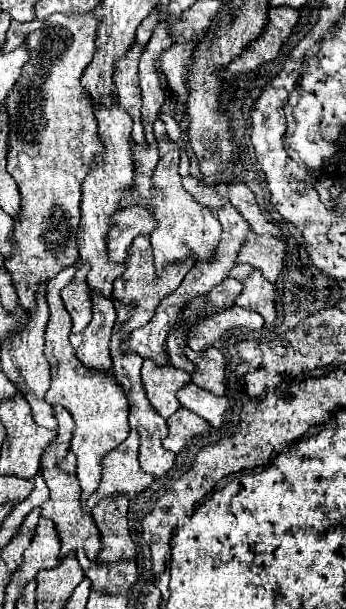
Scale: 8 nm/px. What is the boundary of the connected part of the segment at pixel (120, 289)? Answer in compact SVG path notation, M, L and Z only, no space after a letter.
M141 235L131 245L131 251L129 251L129 257L127 257L125 263L127 263L127 271L119 279L115 279L115 283L113 283L115 285L115 289L113 289L113 301L119 301L123 305L133 305L131 317L125 323L121 323L121 327L119 327L121 339L125 339L137 327L143 327L145 323L149 323L149 319L155 315L155 307L181 285L183 277L193 267L193 259L187 259L183 265L169 265L169 267L165 267L165 271L157 273L155 267L153 267L153 253L151 253L149 237Z

